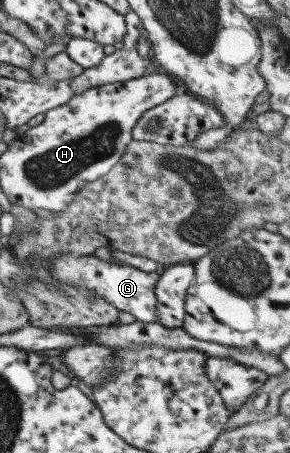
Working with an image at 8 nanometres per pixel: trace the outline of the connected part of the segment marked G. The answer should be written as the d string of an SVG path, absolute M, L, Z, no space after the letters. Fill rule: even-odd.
M61 254L49 260L55 279L67 285L76 285L96 292L101 298L113 304L119 311L133 315L137 322L159 323L155 287L160 271L143 272L139 268L119 264L116 261L100 260L96 256L75 256Z

